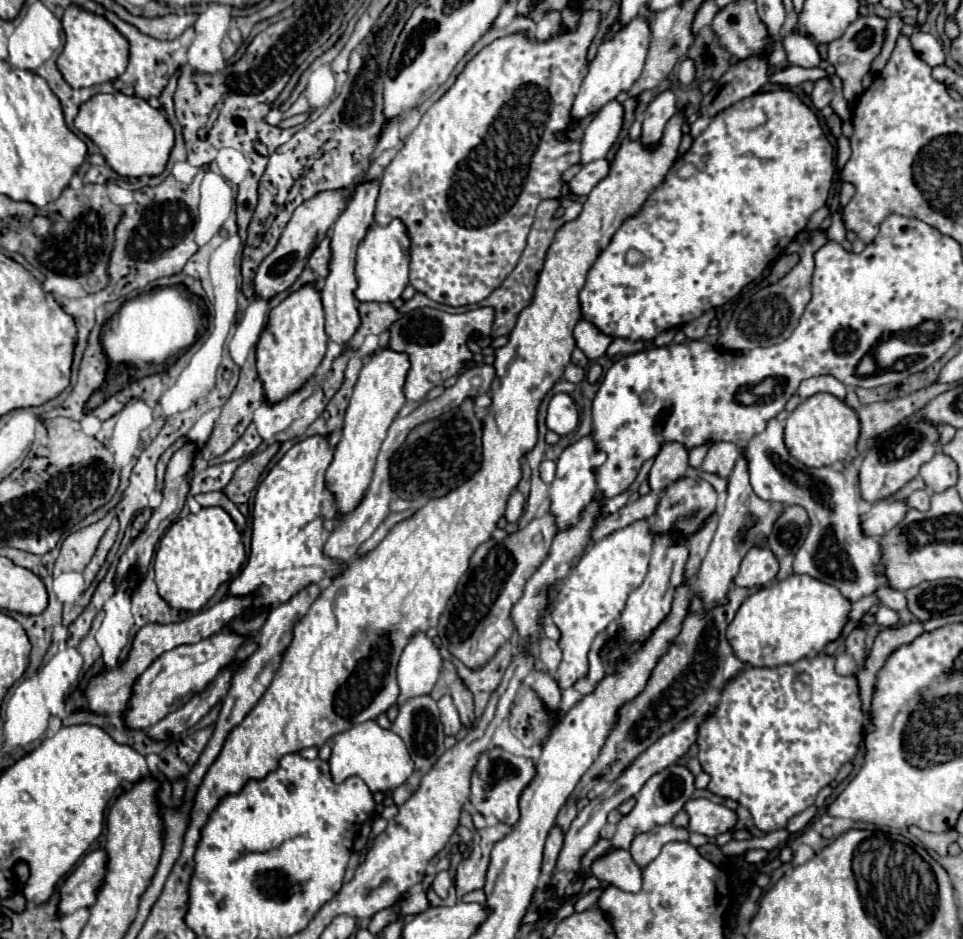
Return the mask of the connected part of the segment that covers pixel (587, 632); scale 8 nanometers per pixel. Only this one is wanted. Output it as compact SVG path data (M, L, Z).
M635 521L619 531L613 531L611 535L607 535L605 539L593 543L577 561L575 567L571 567L571 571L567 573L567 577L559 583L559 595L557 601L553 605L553 621L561 631L561 651L563 651L563 661L559 665L557 671L557 683L561 685L561 689L567 689L573 685L573 681L577 681L577 677L585 677L587 673L587 653L589 647L593 643L593 639L605 631L605 627L617 619L625 607L627 595L637 589L637 585L641 585L641 581L645 579L647 573L647 565L649 565L649 557L651 557L651 547L653 547L653 531L649 529L647 521Z

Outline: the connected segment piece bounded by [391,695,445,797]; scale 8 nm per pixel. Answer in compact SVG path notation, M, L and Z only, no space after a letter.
M425 695L425 697L413 697L409 699L403 707L399 707L399 713L397 717L391 721L391 729L405 741L413 761L415 761L415 771L413 775L405 781L403 789L405 789L405 795L401 797L407 797L407 793L411 795L417 787L419 787L419 781L421 777L435 765L435 761L445 753L445 745L443 745L443 739L445 739L445 733L441 729L441 723L439 723L439 709L437 709L437 703Z

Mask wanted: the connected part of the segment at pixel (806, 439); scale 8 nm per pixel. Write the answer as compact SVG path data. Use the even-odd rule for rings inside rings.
M817 393L805 399L785 421L785 445L789 453L807 467L827 467L853 455L859 439L857 413L829 393Z

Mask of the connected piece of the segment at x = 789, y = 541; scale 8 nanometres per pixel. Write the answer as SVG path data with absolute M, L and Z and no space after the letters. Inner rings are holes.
M787 507L785 513L779 517L777 525L773 527L773 533L769 537L769 549L781 557L781 555L793 555L803 545L809 531L809 517L803 507Z

